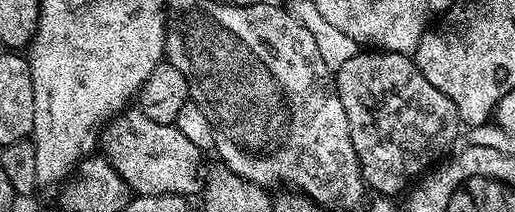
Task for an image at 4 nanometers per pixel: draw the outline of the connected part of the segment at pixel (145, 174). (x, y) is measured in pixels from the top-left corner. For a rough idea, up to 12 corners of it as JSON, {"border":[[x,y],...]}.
{"border":[[126,109],[99,131],[139,195],[195,196],[202,148]]}

